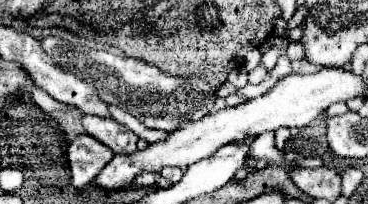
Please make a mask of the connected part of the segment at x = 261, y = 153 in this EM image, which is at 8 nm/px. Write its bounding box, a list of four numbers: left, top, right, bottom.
[249,132,299,170]

